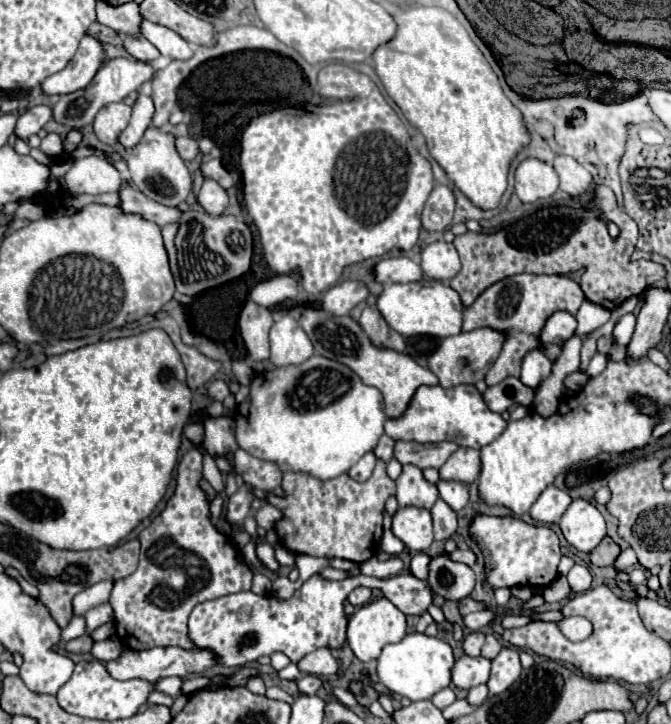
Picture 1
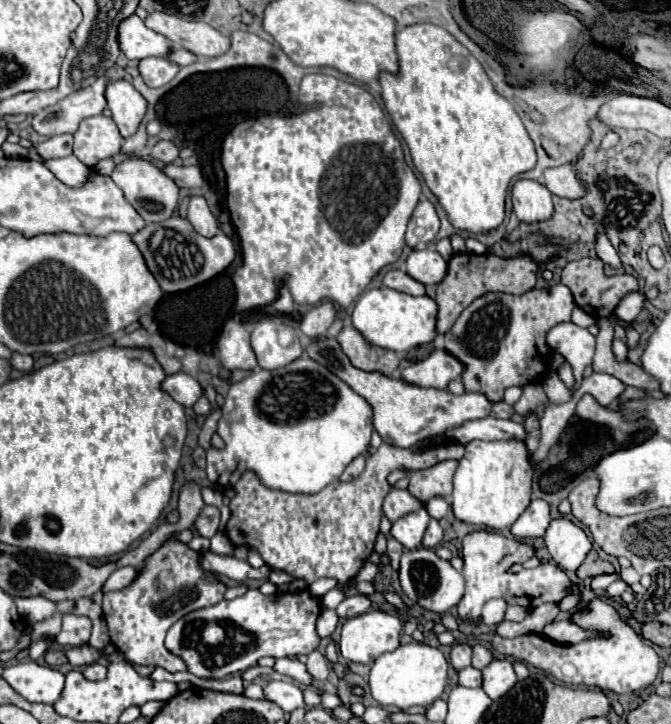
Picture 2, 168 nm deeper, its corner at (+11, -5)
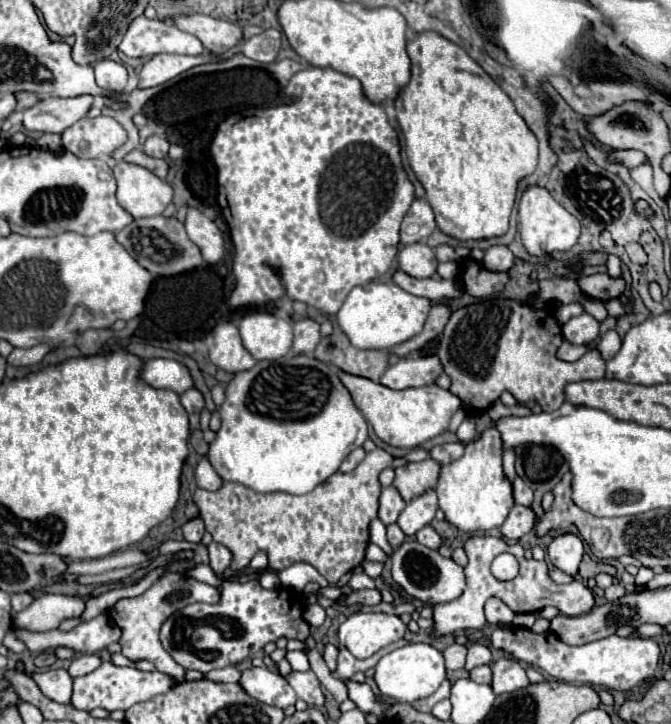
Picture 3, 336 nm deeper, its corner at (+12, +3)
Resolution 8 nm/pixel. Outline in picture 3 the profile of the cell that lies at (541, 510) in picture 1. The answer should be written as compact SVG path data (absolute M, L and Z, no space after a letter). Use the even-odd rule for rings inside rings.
M516 504L510 510L510 514L508 514L508 518L506 518L506 522L502 524L500 530L502 530L504 538L520 540L524 534L532 532L534 526L536 526L536 514L534 514L534 510L530 506Z

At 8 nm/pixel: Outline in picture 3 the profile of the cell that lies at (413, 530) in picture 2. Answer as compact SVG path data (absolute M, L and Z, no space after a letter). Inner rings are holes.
M434 490L424 492L406 504L406 508L398 516L398 526L406 536L414 536L420 528L428 526L434 520L436 508L438 508L436 492Z

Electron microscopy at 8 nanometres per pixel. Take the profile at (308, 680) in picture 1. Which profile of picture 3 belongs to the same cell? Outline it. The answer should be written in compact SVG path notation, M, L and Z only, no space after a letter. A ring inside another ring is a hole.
M248 668L242 672L242 688L256 700L278 708L288 708L296 702L296 692L284 676L268 668Z

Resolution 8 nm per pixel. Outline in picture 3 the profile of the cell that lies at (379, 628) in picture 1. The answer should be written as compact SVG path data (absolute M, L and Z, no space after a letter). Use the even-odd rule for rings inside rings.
M354 612L340 626L338 638L356 658L368 658L380 648L404 638L406 624L384 612Z

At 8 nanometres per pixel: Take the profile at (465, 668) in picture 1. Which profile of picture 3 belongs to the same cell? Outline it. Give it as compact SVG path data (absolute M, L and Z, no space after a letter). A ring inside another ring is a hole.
M476 666L476 668L470 670L470 678L472 678L474 682L490 684L490 680L492 680L492 670L490 670L490 666Z

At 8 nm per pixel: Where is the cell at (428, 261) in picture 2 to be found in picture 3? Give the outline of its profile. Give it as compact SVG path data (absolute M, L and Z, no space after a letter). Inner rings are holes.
M416 242L402 248L402 252L398 254L398 264L400 270L404 270L414 278L430 278L436 274L438 260L428 244Z

